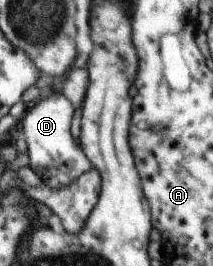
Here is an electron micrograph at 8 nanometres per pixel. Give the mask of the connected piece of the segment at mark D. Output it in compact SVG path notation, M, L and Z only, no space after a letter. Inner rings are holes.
M62 90L54 93L45 92L34 108L27 110L20 120L23 133L28 140L29 167L42 180L43 184L54 188L64 188L76 182L82 172L92 170L87 154L76 144L70 128L74 116L74 104Z

